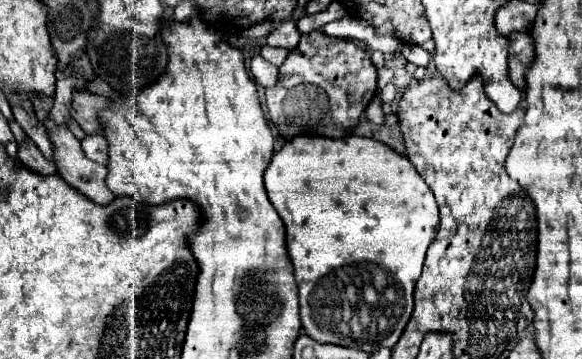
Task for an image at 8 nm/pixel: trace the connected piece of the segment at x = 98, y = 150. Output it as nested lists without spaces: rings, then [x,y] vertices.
[[[97,133],[97,135],[87,135],[87,137],[81,141],[81,145],[83,145],[85,155],[87,155],[91,161],[95,161],[95,163],[107,163],[107,141],[105,141],[105,137],[103,137],[101,133]]]

